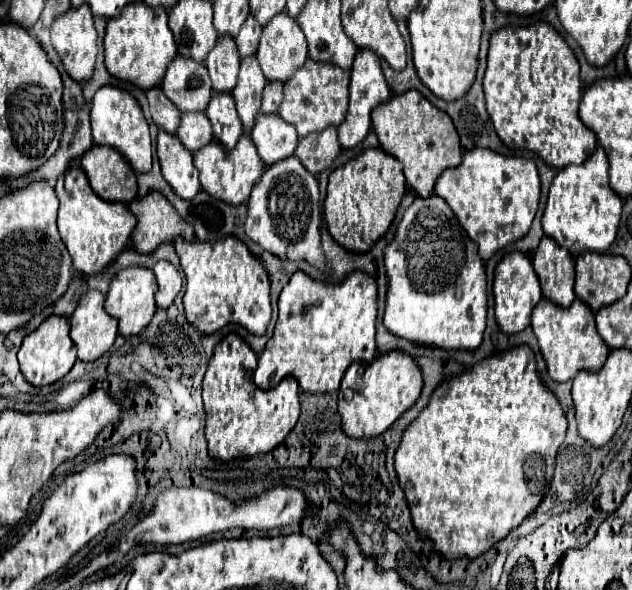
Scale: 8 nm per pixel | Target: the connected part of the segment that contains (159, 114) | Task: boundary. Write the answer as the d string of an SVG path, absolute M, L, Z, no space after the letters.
M160 86L150 88L148 92L148 102L150 102L150 116L158 128L162 128L168 134L174 134L178 124L180 124L180 110L164 96Z

